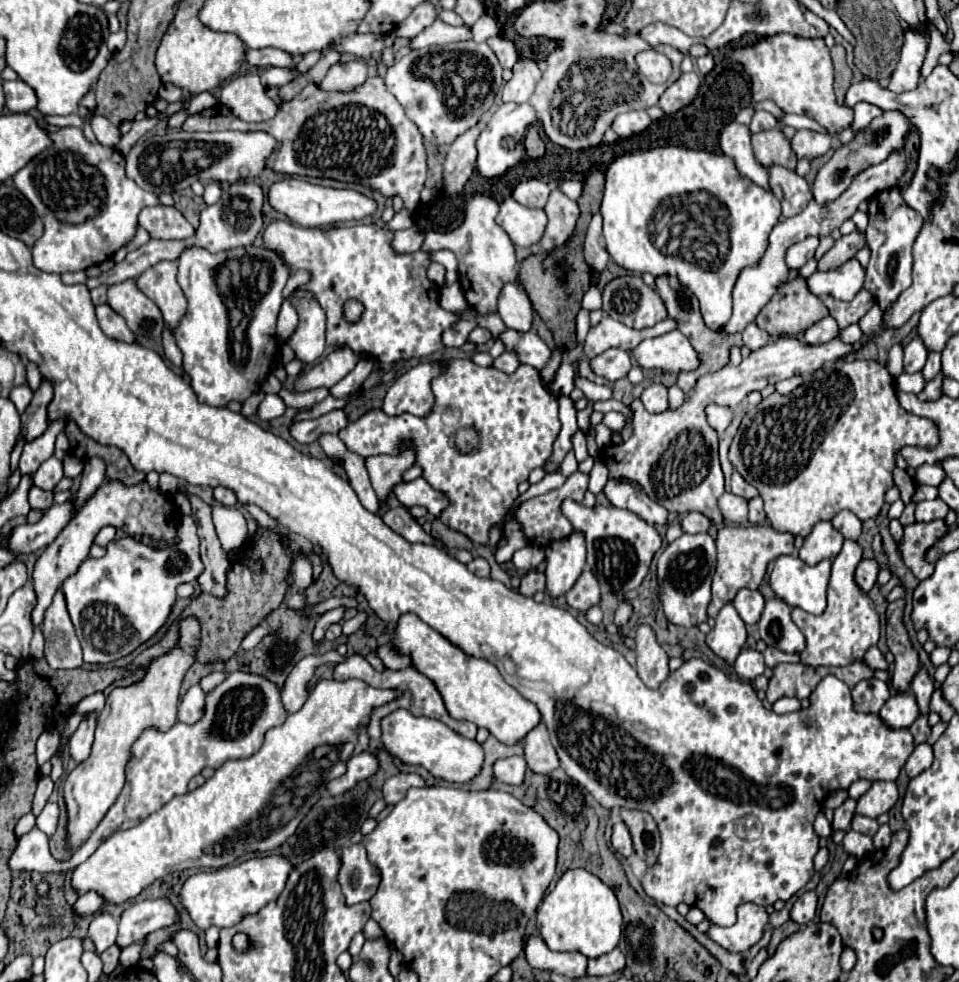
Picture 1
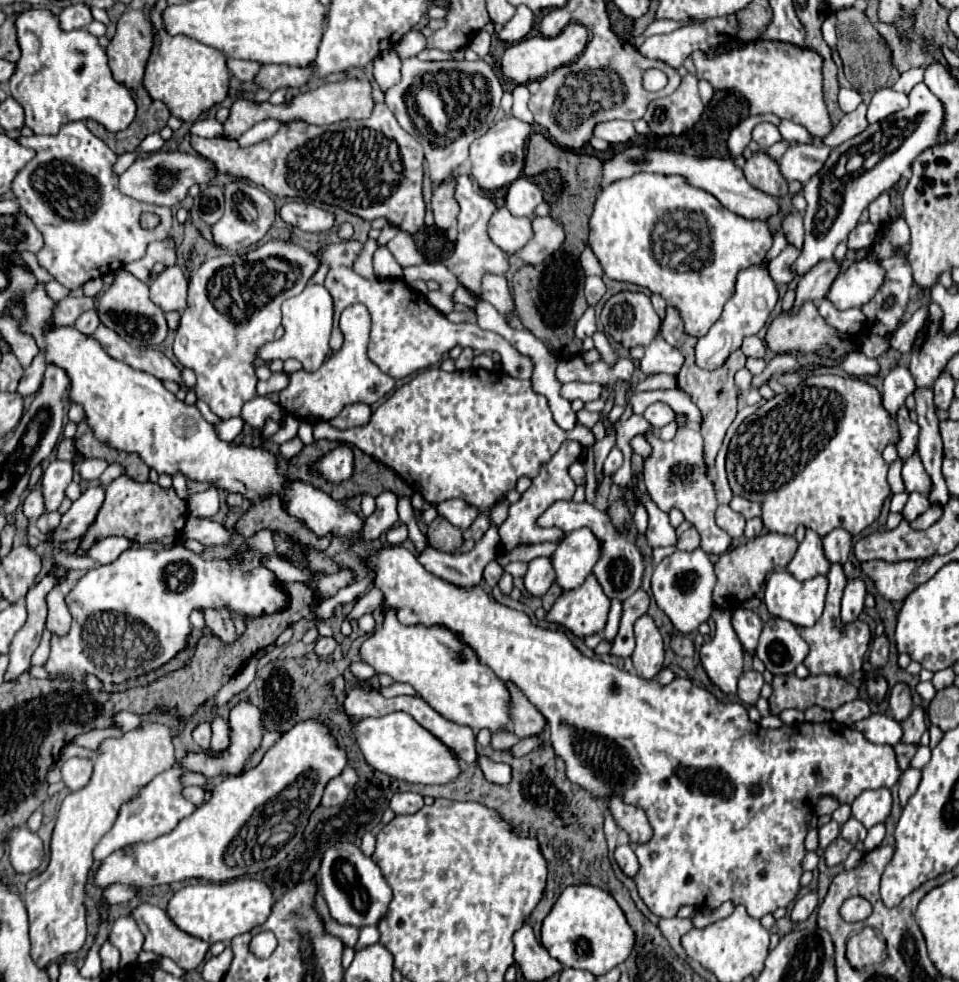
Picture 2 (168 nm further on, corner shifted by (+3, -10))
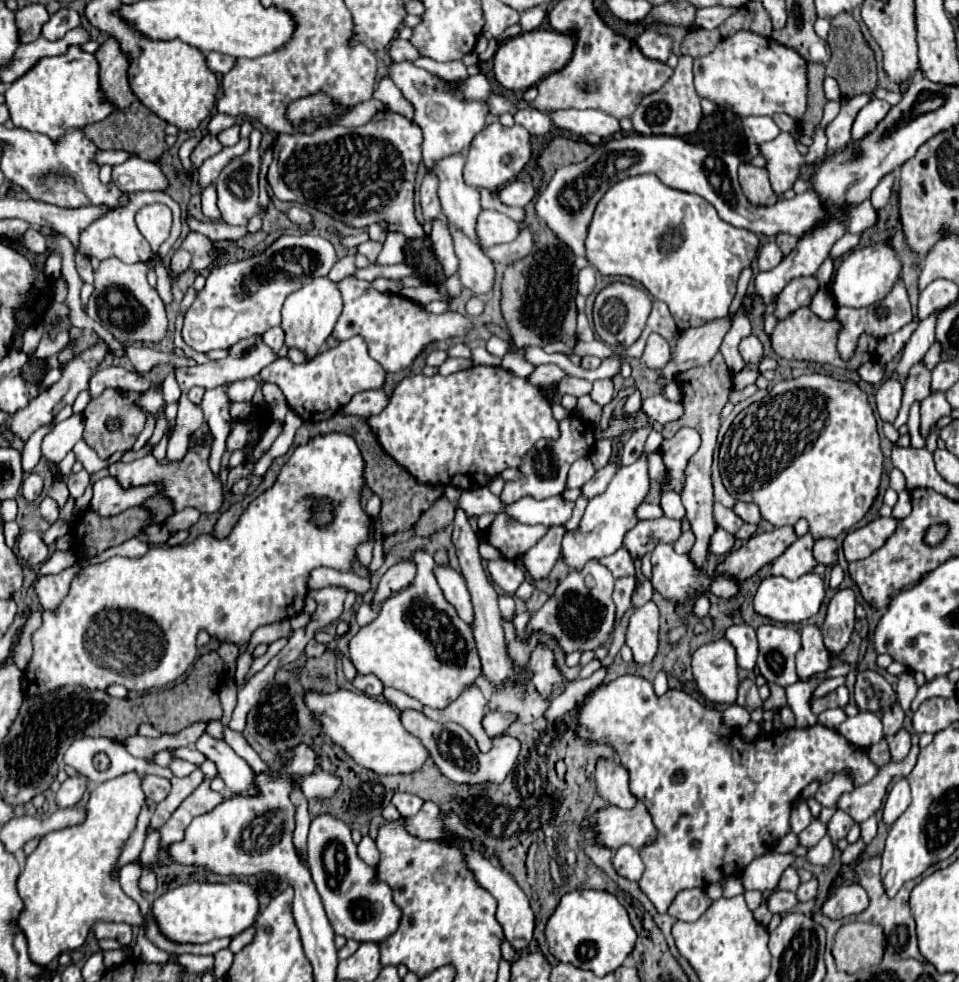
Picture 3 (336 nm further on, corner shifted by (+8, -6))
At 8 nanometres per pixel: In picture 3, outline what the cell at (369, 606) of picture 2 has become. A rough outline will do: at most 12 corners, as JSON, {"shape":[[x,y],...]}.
{"shape":[[414,562],[392,566],[380,580],[372,604],[406,588],[416,576]]}

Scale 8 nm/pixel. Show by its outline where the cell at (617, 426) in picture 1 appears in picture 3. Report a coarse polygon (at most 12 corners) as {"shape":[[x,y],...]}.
{"shape":[[658,452],[648,454],[650,478],[668,484],[668,468]]}

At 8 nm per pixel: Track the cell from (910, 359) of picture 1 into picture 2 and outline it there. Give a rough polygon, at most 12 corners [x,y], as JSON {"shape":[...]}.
{"shape":[[895,366],[883,384],[883,406],[895,416],[915,390],[909,368]]}

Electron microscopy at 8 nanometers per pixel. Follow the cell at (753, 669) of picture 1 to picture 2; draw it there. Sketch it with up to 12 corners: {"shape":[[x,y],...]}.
{"shape":[[757,670],[743,672],[737,696],[743,704],[755,704],[763,686]]}

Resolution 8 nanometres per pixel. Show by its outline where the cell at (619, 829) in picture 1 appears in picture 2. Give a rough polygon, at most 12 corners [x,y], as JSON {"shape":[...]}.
{"shape":[[631,844],[615,848],[615,860],[625,876],[639,870]]}

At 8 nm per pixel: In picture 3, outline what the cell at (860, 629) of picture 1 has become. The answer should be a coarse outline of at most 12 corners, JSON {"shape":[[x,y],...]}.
{"shape":[[804,626],[796,654],[798,680],[830,668],[818,626]]}

